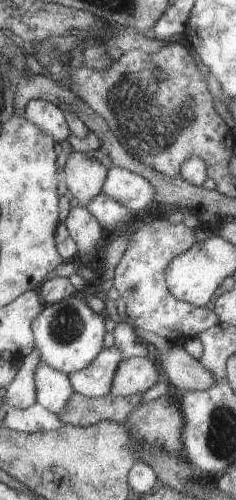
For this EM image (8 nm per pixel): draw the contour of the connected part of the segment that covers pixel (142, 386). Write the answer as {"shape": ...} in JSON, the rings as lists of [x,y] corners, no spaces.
{"shape":[[[147,357],[124,359],[116,371],[110,393],[123,397],[145,393],[158,383],[161,375],[158,363]]]}

